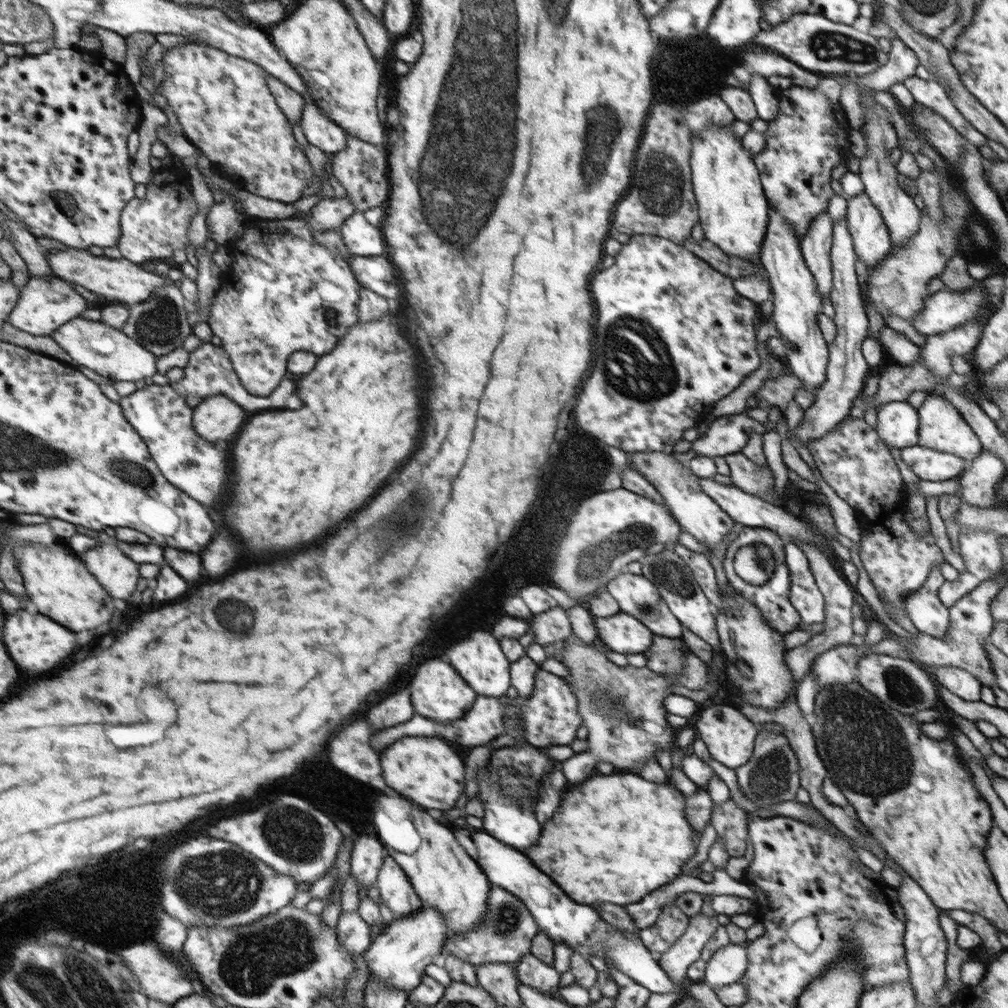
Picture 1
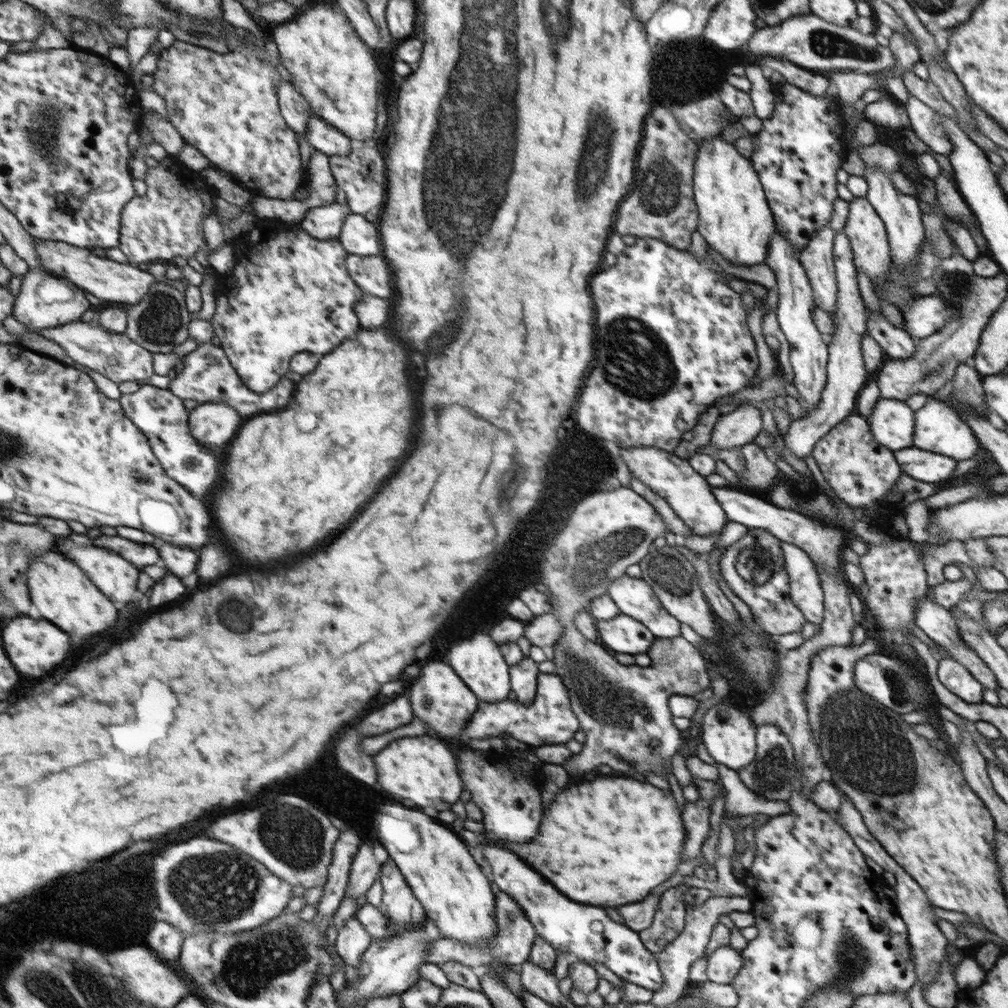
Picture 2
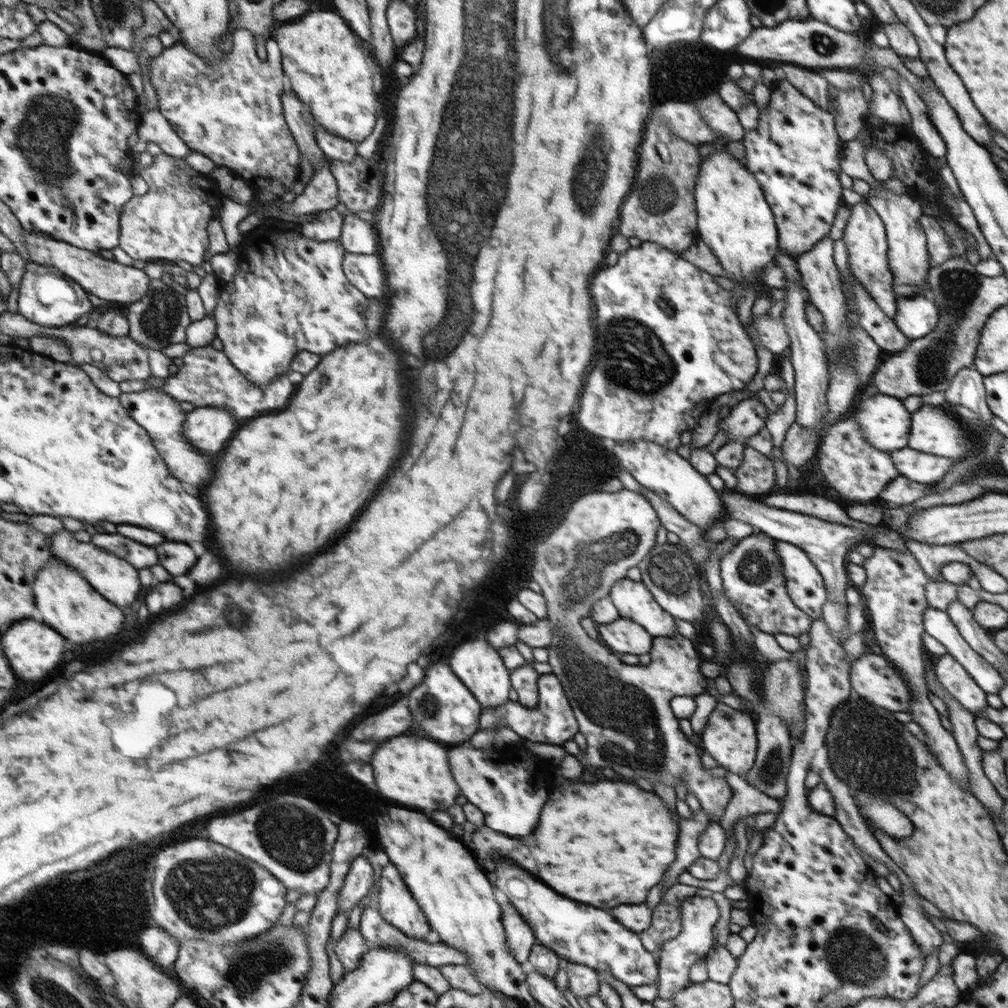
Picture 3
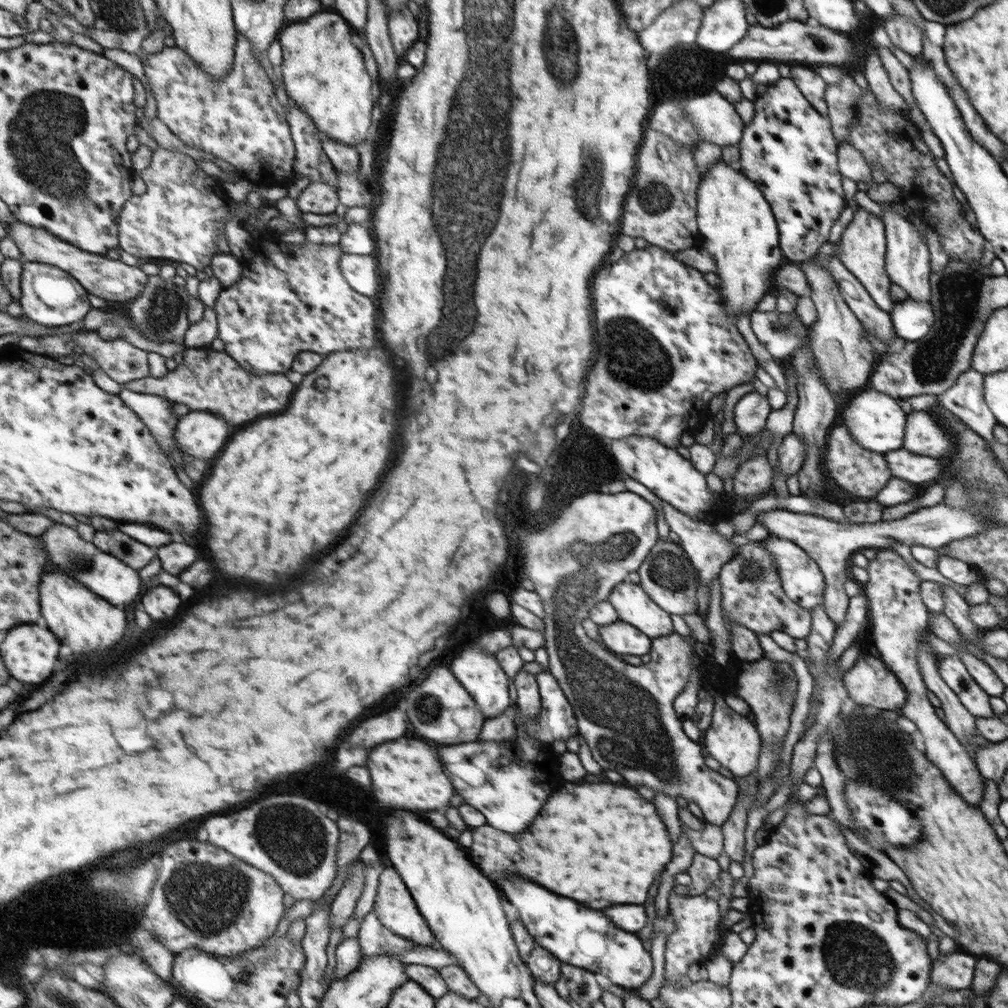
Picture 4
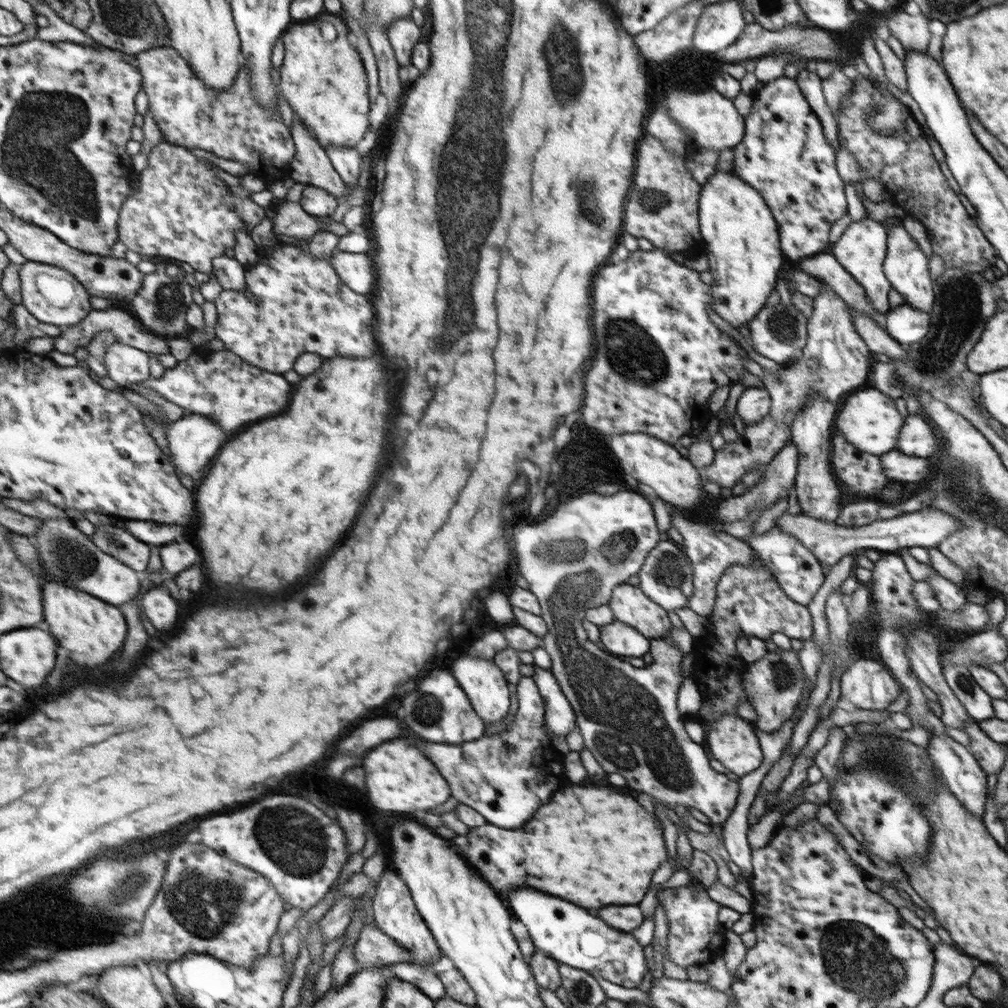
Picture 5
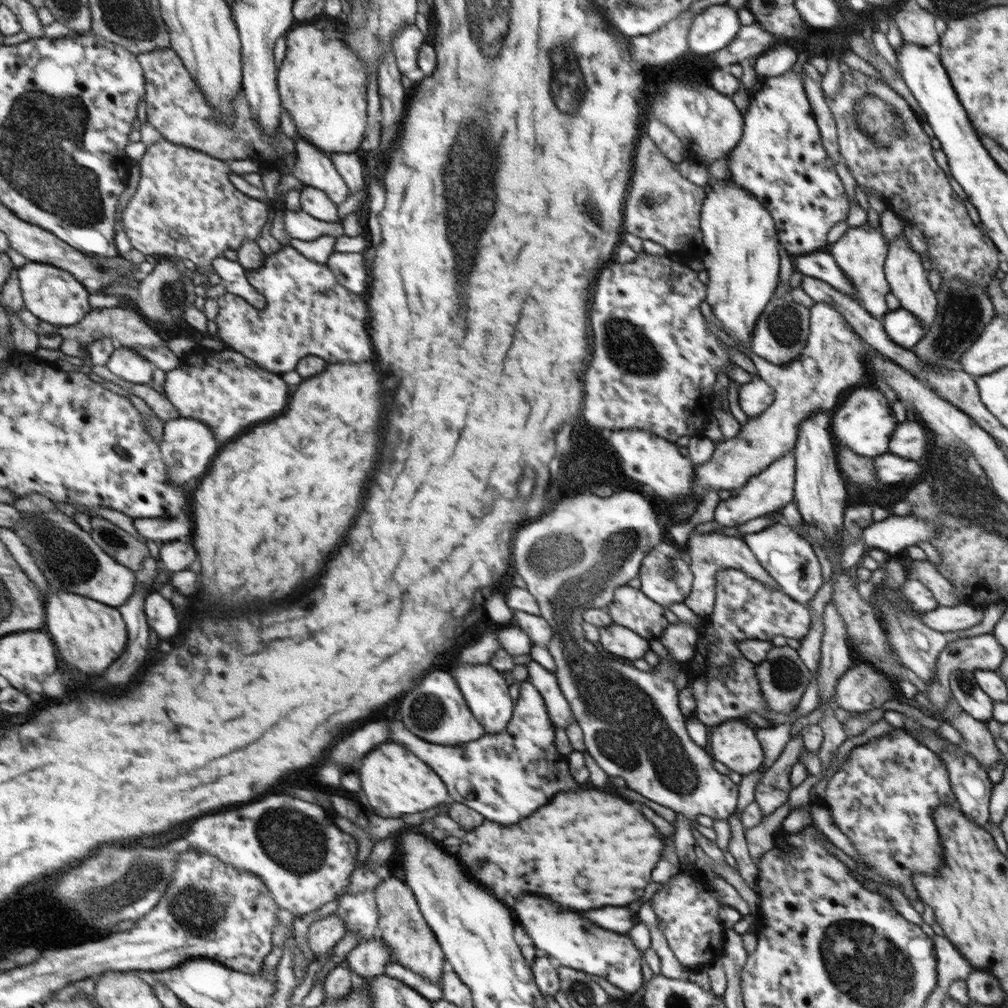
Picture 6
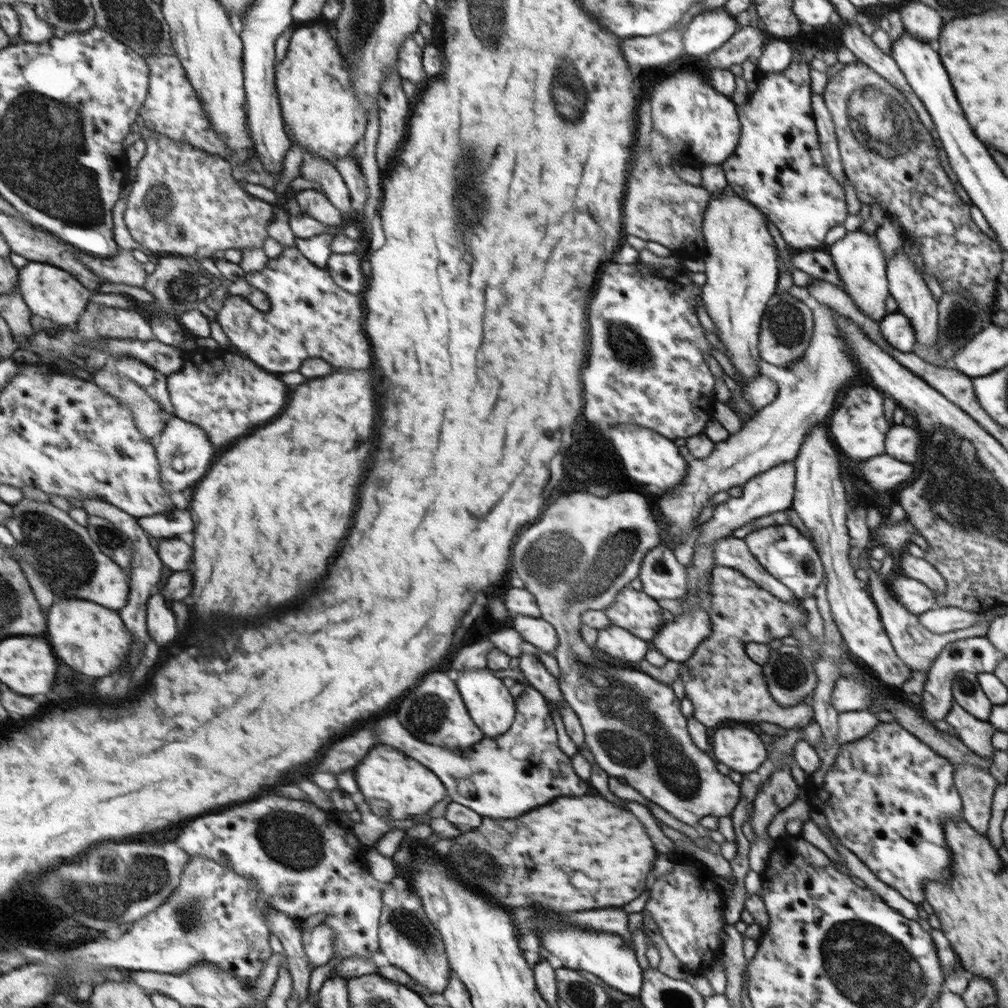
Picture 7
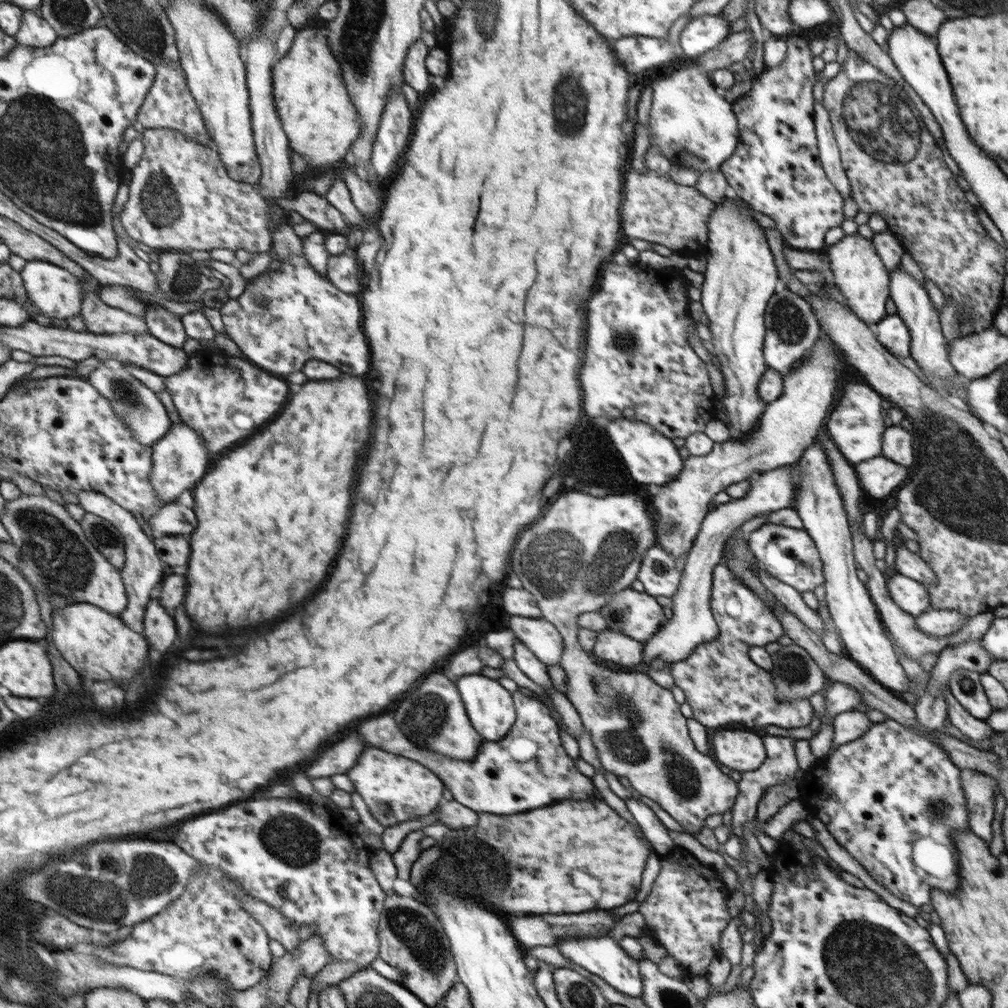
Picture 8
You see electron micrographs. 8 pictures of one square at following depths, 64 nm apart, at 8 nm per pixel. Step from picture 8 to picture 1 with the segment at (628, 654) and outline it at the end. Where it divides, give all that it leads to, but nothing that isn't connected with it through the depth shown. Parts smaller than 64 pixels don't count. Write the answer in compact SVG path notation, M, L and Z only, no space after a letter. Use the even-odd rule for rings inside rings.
M626 612L595 617L598 644L622 654L644 653L652 646L654 634L643 621Z

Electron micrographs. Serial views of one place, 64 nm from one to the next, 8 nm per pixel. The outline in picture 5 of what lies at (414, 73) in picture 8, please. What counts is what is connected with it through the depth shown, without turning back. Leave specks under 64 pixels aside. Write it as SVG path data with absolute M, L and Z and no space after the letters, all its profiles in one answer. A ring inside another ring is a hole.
M411 17L398 18L396 23L390 25L387 34L398 64L401 67L412 66L412 52L415 51L416 45L420 44L420 27Z

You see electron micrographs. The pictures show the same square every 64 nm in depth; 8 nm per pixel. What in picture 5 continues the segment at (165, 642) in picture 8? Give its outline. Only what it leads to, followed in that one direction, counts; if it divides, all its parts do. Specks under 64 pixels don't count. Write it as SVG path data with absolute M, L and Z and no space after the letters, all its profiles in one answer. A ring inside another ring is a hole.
M152 590L146 594L146 598L143 598L143 604L146 608L145 614L150 616L149 620L152 620L152 624L158 630L164 632L176 630L180 618L180 602L172 594L164 590Z

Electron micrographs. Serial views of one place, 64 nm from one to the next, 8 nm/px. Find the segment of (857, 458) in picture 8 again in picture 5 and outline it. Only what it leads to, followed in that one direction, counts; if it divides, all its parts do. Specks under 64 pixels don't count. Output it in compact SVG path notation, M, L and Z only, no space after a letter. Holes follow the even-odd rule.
M870 386L868 390L857 390L846 398L835 423L837 432L846 436L856 448L880 456L894 450L904 419L888 395L884 396L883 392L878 392Z

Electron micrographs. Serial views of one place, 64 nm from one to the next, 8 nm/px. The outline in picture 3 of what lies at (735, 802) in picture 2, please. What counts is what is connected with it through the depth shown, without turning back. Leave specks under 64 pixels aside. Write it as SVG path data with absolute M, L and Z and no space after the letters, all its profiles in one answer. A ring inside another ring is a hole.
M727 770L725 780L732 788L733 795L724 816L718 823L724 829L727 841L735 839L733 826L739 819L758 813L774 812L778 814L780 812L781 800L770 798L755 786L749 785L744 777Z

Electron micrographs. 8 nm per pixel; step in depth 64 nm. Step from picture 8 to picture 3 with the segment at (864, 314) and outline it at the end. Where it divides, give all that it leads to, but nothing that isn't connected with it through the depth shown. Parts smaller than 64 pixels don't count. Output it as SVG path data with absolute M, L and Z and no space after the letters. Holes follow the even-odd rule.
M868 202L851 205L851 215L842 239L849 254L849 270L876 304L894 320L898 314L898 299L893 293L894 276L890 269L890 250L887 248L887 231L882 217Z

